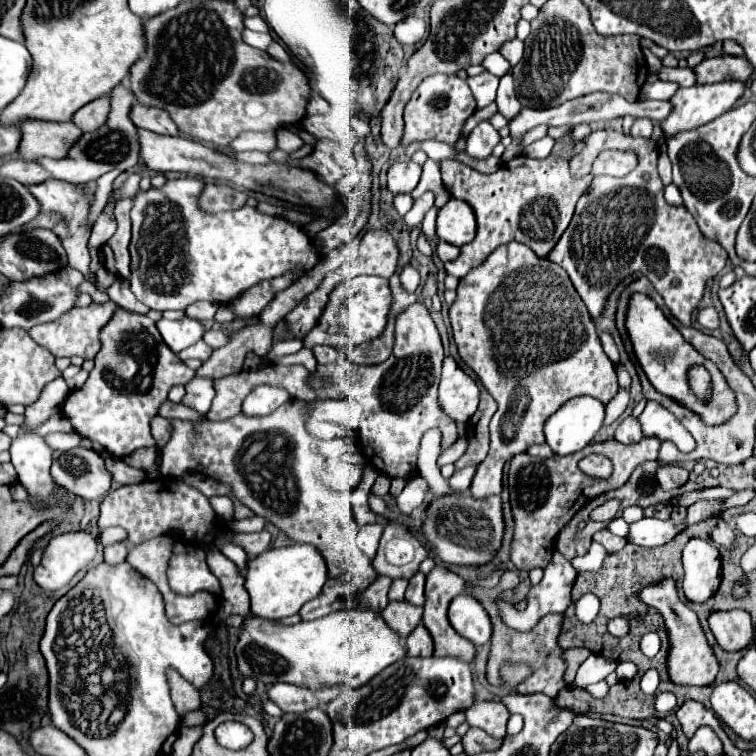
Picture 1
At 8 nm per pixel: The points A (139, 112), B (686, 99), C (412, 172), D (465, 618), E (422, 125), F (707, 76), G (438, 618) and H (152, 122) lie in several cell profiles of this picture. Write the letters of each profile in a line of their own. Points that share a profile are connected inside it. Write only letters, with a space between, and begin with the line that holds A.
A H
B
C
D
E
F
G

